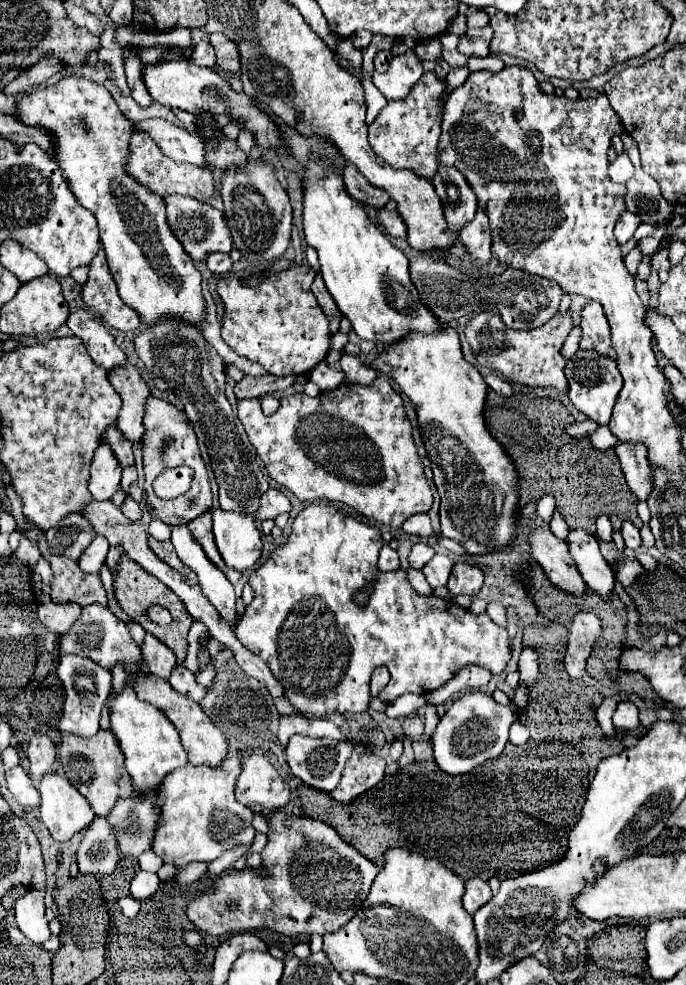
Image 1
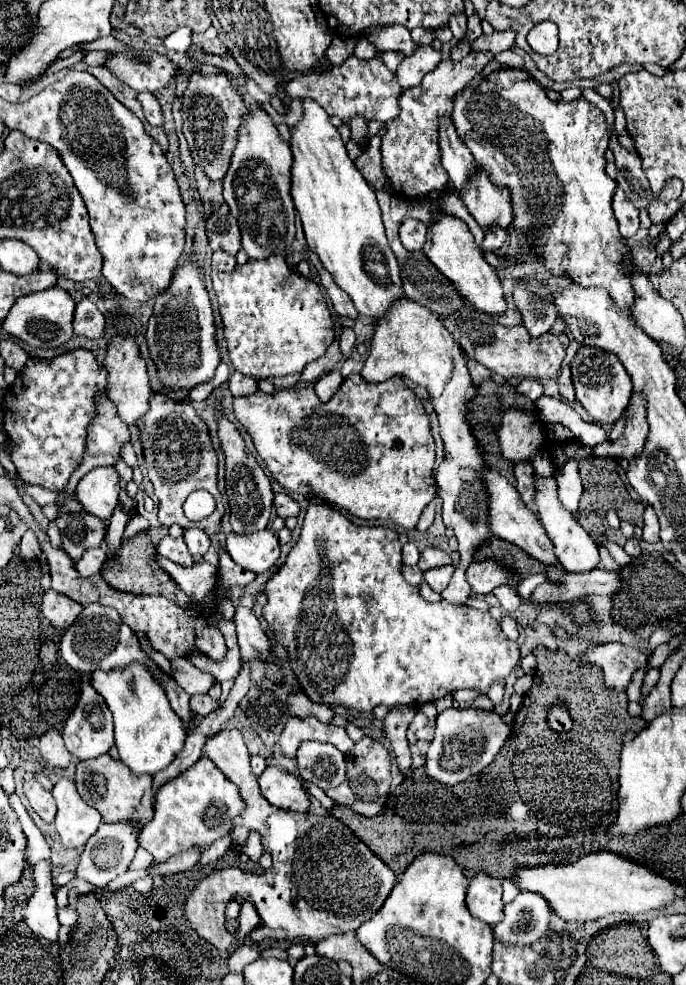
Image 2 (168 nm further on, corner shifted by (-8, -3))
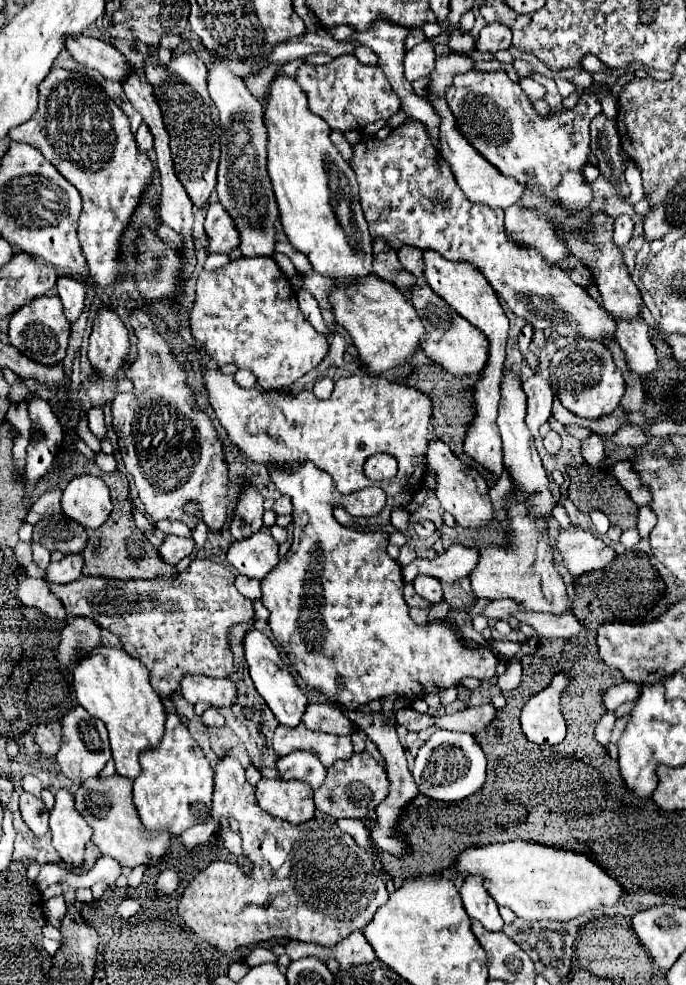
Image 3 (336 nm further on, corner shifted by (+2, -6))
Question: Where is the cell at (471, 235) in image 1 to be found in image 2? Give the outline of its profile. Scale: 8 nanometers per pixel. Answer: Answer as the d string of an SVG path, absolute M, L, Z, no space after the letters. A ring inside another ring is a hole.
M482 169L476 175L476 185L472 185L468 193L464 193L462 201L484 233L490 233L492 227L506 229L512 223L510 193L506 189L496 189L488 181L488 173L484 173Z

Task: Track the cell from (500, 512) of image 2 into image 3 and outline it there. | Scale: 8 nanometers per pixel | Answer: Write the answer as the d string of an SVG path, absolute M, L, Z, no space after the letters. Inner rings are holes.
M432 438L428 442L428 448L424 452L424 460L426 460L426 476L428 474L436 476L436 490L434 492L438 496L442 508L446 512L450 512L460 526L464 526L464 528L480 528L480 526L486 526L486 524L496 524L496 526L506 530L506 526L498 524L492 518L492 506L490 506L486 480L474 468L470 468L462 460L458 460L442 440Z

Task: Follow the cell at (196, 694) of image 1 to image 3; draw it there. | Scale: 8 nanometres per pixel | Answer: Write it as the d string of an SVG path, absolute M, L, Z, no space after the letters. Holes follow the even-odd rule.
M208 708L204 714L202 714L202 722L206 726L224 726L224 716L216 710L216 708Z

